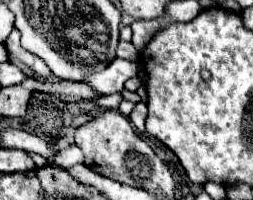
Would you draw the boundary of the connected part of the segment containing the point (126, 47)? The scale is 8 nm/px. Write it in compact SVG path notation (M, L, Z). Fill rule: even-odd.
M119 41L116 57L126 59L129 61L136 61L138 58L139 52L136 50L132 42Z

